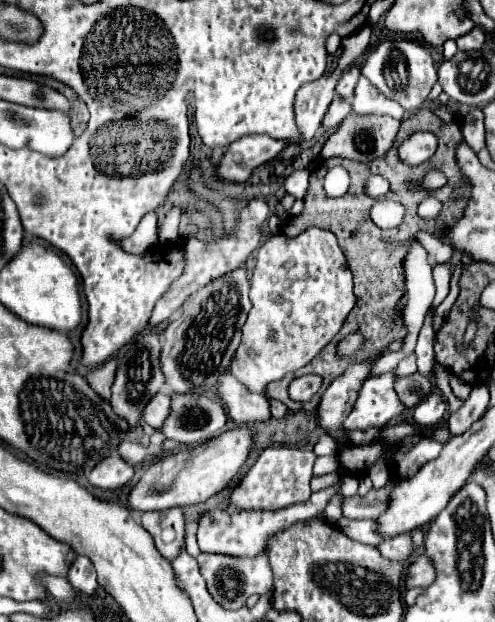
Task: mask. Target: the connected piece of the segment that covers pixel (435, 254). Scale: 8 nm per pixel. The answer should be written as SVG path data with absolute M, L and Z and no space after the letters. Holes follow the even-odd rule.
M420 231L417 237L418 239L420 239L419 237L427 237L428 250L427 247L424 247L424 251L428 255L428 263L432 265L432 270L436 262L450 260L456 251L452 245L441 242L435 235ZM445 254L447 254L447 257Z

